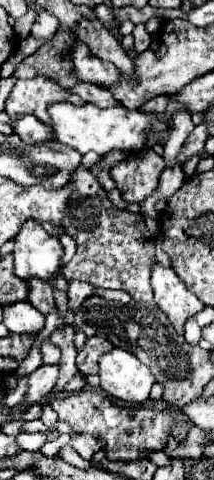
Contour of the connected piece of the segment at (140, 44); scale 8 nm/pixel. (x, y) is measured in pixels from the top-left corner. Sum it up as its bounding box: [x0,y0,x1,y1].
[133,25,151,53]

